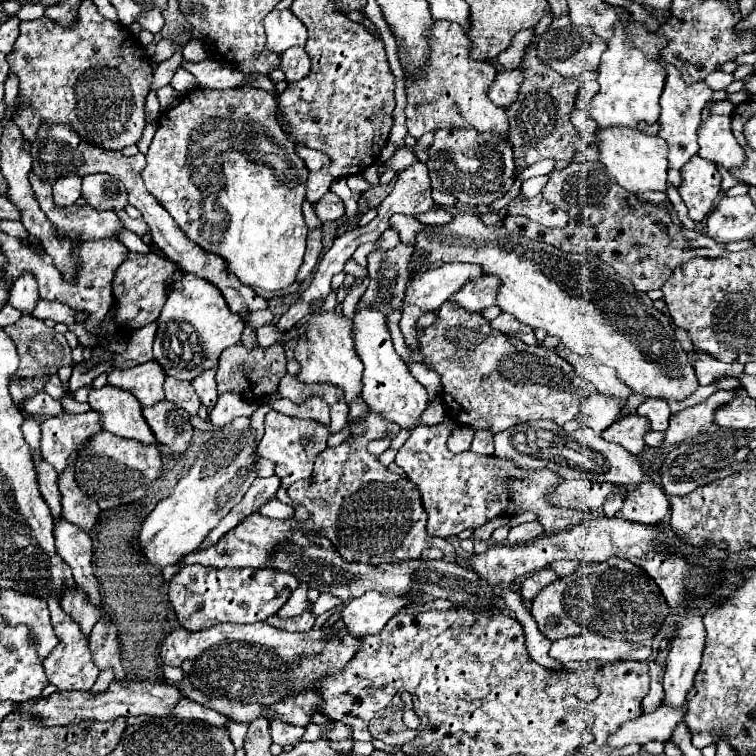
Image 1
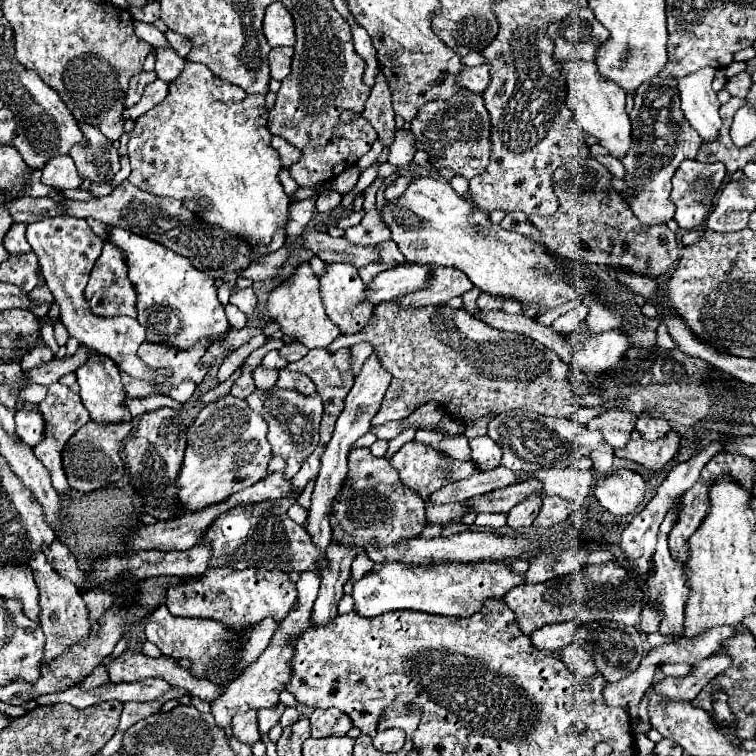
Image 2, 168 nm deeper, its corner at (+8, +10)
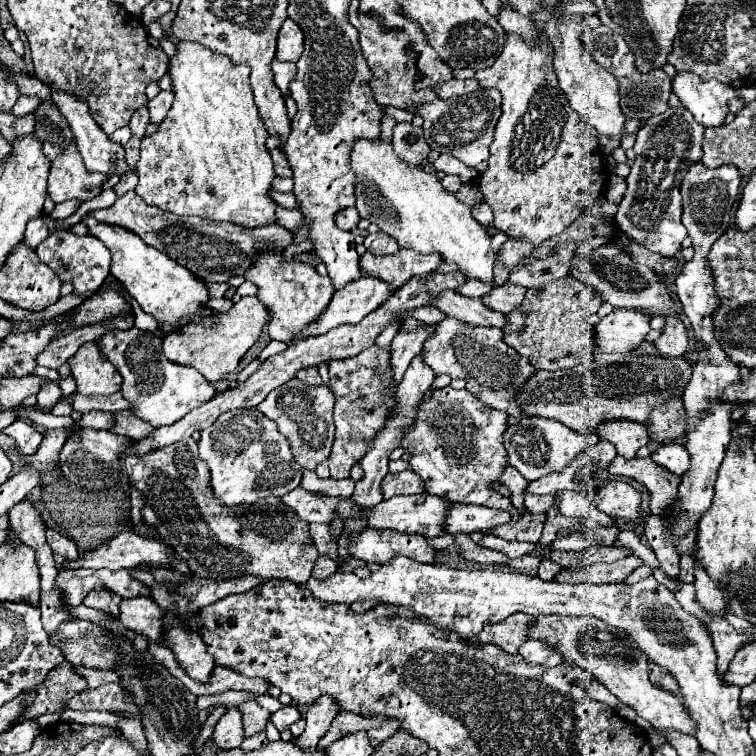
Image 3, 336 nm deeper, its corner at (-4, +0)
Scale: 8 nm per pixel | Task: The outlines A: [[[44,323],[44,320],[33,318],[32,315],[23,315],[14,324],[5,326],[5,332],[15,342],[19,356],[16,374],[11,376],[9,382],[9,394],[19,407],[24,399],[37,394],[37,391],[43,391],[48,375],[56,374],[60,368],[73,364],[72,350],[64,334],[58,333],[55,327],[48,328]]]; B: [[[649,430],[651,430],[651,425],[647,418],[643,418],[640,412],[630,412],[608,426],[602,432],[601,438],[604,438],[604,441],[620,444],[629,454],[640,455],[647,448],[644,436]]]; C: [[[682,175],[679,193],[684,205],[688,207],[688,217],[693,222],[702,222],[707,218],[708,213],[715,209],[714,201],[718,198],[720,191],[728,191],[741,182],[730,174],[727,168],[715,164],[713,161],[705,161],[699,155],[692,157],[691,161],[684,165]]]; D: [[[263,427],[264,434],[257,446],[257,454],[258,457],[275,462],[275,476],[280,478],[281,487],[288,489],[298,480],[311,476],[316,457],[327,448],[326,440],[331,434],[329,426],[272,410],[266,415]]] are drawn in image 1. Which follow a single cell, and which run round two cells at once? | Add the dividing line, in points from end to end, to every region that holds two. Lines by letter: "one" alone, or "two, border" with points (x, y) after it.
A: one
B: one
C: two, border (715, 164), (717, 172), (721, 176), (719, 186), (722, 189)
D: one

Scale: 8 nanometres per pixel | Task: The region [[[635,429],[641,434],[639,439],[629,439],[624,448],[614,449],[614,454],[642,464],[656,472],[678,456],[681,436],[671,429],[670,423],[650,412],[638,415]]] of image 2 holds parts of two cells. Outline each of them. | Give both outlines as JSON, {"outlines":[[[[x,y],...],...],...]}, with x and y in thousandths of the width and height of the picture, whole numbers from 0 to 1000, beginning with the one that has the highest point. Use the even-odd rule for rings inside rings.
{"outlines":[[[[853,544],[844,549],[840,567],[856,582],[866,582],[866,579],[882,575],[888,563],[877,553],[864,550],[860,545]]],[[[886,567],[882,575],[856,582],[852,578],[832,581],[825,593],[812,594],[812,601],[833,610],[849,614],[854,619],[868,624],[885,611],[886,607],[897,603],[897,590],[901,577],[896,570]]]]}

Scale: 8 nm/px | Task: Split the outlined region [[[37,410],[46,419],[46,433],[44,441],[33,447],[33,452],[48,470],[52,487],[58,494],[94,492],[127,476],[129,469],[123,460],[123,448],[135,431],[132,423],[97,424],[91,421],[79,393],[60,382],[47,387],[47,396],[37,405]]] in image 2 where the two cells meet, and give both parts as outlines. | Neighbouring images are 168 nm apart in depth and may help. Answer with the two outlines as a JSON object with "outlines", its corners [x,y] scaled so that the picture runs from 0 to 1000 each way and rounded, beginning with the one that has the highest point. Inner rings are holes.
{"outlines":[[[[73,505],[67,511],[62,512],[62,524],[49,536],[49,542],[56,546],[56,550],[61,554],[61,573],[58,583],[53,585],[48,591],[44,591],[45,602],[56,611],[61,618],[66,630],[69,644],[73,646],[77,653],[81,656],[93,656],[97,646],[93,643],[89,630],[86,628],[82,615],[82,598],[93,578],[97,577],[111,561],[115,561],[119,554],[116,542],[108,529],[104,520],[95,519],[93,512]]],[[[118,557],[93,578],[82,598],[82,615],[98,651],[124,651],[124,648],[152,640],[155,635],[168,630],[171,620],[163,608],[163,593],[165,583],[179,570],[175,563],[175,560],[167,558],[128,561],[128,558]]]]}

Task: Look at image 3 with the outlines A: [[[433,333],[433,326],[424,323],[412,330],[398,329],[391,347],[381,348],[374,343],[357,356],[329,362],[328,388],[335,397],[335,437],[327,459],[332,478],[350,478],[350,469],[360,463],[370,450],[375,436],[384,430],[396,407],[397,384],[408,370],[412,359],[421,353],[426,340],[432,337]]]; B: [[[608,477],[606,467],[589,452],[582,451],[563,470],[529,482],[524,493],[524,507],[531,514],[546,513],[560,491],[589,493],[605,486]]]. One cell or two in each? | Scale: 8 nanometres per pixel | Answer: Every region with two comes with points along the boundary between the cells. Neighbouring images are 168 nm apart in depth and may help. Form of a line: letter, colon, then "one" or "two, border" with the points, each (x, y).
A: two, border (391, 347), (392, 381), (396, 385)
B: two, border (525, 493), (554, 494), (556, 496)

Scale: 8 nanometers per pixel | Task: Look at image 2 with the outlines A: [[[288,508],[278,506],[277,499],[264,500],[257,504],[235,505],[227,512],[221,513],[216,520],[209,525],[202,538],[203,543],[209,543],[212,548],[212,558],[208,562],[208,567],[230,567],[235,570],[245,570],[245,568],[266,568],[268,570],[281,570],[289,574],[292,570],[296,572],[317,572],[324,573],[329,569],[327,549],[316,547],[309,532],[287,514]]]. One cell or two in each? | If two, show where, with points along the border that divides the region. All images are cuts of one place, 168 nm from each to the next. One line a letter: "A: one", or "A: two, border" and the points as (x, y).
A: one

